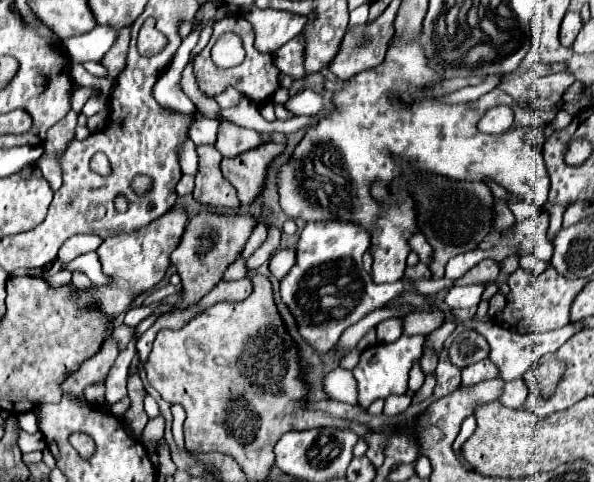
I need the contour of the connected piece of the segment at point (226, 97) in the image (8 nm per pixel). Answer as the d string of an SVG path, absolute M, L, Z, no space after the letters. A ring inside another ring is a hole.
M230 86L214 99L222 109L226 109L238 105L242 97L243 95L238 90Z

